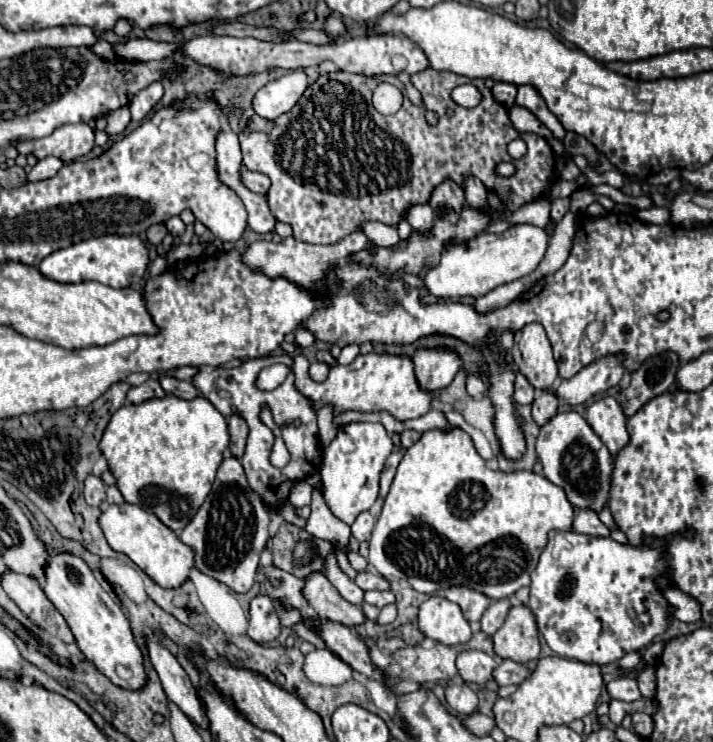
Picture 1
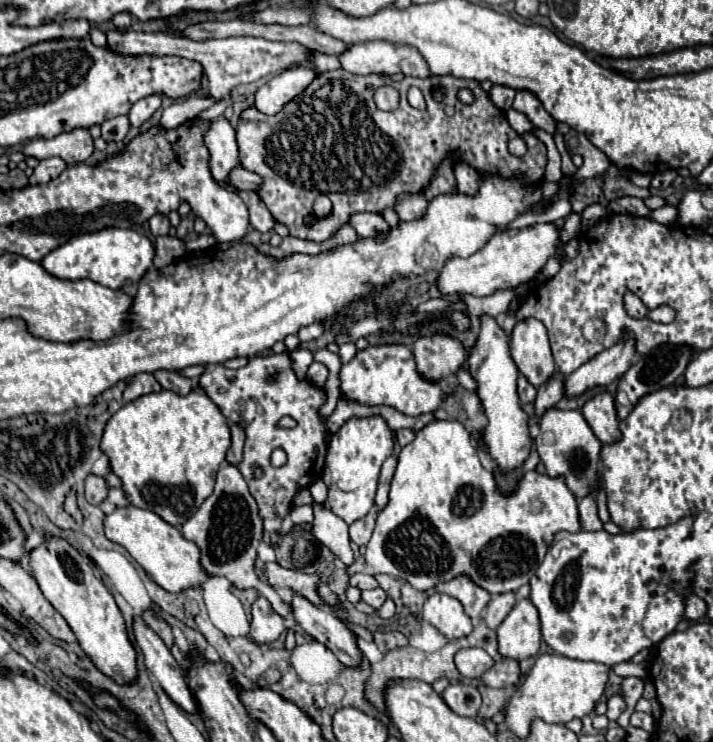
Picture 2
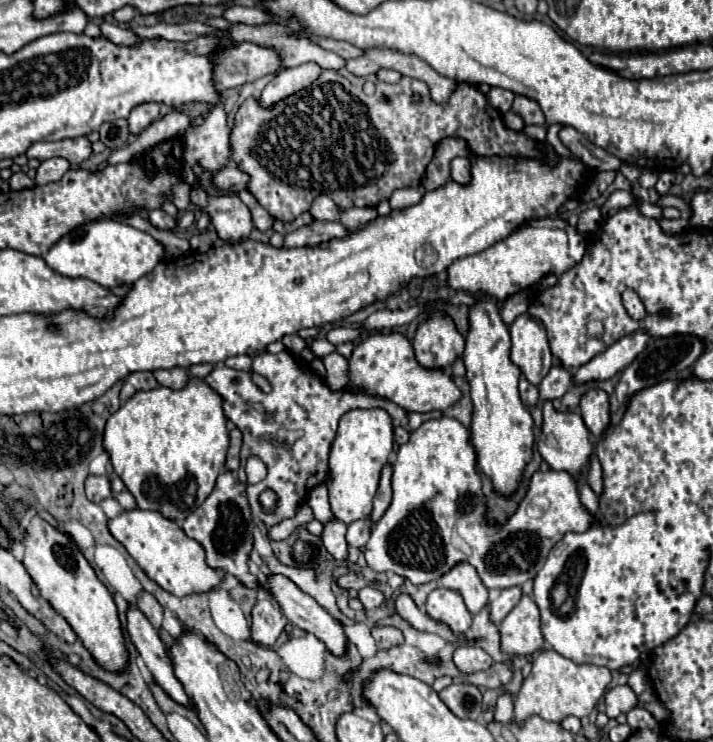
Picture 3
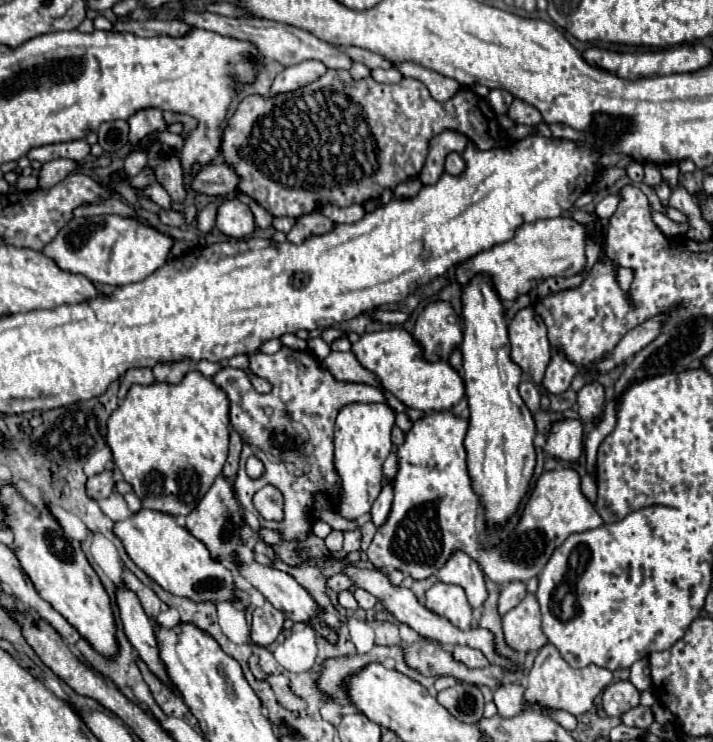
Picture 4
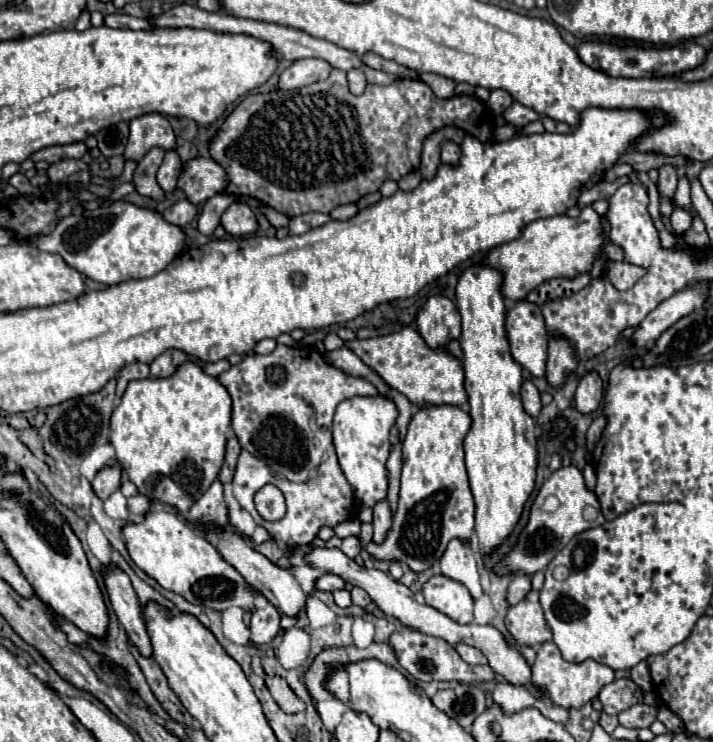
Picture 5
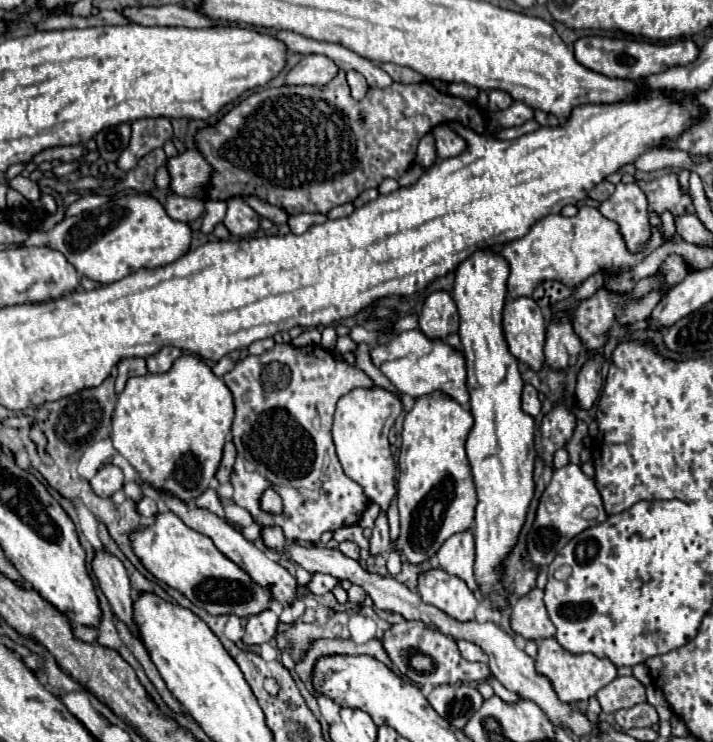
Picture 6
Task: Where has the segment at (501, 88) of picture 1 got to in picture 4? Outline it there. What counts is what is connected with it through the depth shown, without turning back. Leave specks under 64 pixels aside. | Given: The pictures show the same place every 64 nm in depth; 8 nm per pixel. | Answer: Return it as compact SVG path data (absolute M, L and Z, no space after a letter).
M490 90L490 106L496 114L506 114L512 104L512 94L506 90Z

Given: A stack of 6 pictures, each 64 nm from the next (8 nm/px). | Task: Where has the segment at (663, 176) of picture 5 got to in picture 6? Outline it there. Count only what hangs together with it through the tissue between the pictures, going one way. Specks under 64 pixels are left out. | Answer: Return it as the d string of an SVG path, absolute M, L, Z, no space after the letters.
M666 172L654 180L638 180L636 184L644 190L650 212L662 216L662 212L668 210L674 218L694 214L692 196L680 188L676 172Z

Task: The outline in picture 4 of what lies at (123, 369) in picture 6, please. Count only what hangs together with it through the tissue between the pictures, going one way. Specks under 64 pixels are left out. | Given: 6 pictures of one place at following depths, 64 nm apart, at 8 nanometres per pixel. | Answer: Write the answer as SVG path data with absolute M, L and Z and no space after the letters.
M130 368L120 380L118 398L124 398L132 384L152 384L152 382L154 382L154 376L152 376L150 368Z

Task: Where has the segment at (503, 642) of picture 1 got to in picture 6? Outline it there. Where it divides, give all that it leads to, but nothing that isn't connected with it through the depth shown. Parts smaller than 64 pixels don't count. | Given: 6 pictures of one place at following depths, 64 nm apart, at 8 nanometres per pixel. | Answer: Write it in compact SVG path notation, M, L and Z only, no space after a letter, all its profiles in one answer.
M534 588L532 592L520 596L512 604L510 626L514 632L522 634L526 640L552 638L556 634L556 626L548 618L542 596L544 592L540 588Z

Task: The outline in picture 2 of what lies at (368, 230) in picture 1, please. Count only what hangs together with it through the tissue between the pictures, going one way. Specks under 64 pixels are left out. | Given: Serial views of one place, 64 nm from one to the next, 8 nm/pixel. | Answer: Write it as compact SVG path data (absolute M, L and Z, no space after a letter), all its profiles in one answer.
M356 212L356 216L352 216L352 220L350 220L350 226L360 236L370 236L370 238L378 238L378 240L382 240L384 234L390 230L388 224L384 222L384 218L374 212Z

